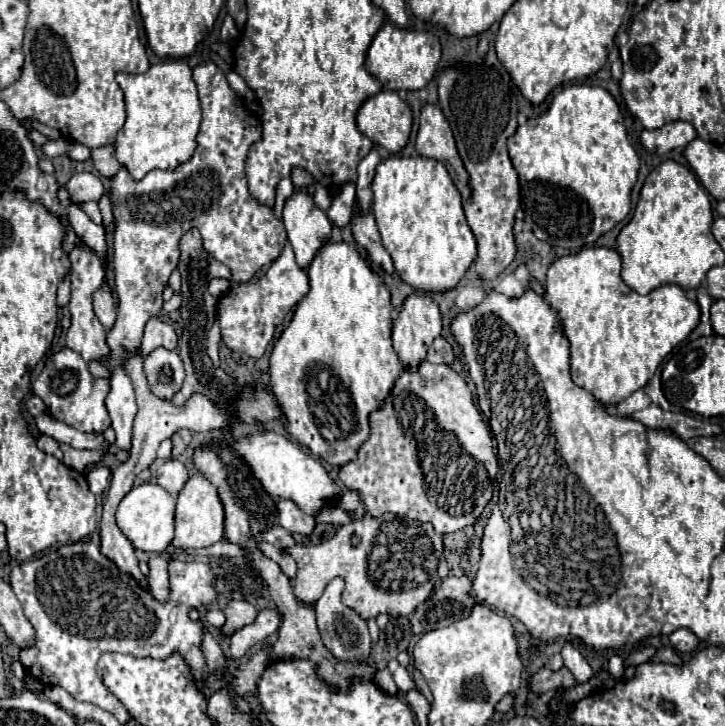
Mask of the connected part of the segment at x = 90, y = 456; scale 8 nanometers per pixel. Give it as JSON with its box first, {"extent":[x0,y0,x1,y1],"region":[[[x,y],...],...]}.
{"extent":[59,444,107,472],"region":[[[59,444],[59,448],[65,454],[63,456],[65,464],[71,466],[73,470],[77,470],[77,472],[81,472],[91,462],[93,464],[101,464],[101,460],[107,454],[107,450],[77,450],[77,448],[69,446],[69,444]]]}

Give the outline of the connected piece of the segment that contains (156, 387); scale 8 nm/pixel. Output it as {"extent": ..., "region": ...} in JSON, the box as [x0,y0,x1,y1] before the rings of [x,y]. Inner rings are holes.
{"extent":[143,348,183,398],"region":[[[157,348],[143,356],[143,370],[149,380],[149,388],[159,398],[171,398],[183,384],[183,362],[177,350]]]}

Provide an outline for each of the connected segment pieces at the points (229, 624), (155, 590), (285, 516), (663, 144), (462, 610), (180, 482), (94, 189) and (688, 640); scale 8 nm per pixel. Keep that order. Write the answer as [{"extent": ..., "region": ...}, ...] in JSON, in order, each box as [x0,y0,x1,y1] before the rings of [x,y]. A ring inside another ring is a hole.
[{"extent":[221,600,257,636],"region":[[[231,600],[225,608],[225,616],[227,616],[227,622],[221,628],[221,632],[229,636],[231,632],[239,630],[241,626],[253,624],[257,618],[257,608],[249,602],[243,602],[243,600]]]},{"extent":[149,554,169,600],"region":[[[155,554],[149,558],[149,590],[151,594],[159,600],[167,600],[167,588],[169,588],[169,576],[167,576],[167,556],[165,554]]]},{"extent":[275,498,315,534],"region":[[[275,498],[277,502],[277,518],[279,524],[289,530],[289,532],[299,532],[299,534],[311,534],[315,528],[313,516],[305,514],[295,502],[289,502],[285,498]]]},{"extent":[641,122,697,154],"region":[[[669,122],[657,130],[645,130],[641,134],[641,144],[655,154],[667,154],[673,148],[685,148],[689,142],[697,138],[693,124],[689,122]]]},{"extent":[409,576,481,634],"region":[[[447,576],[439,590],[417,606],[417,612],[409,622],[409,632],[421,634],[431,628],[437,630],[441,626],[449,626],[449,622],[467,618],[477,604],[481,602],[473,596],[473,582],[469,576]]]},{"extent":[155,460,189,496],"region":[[[165,460],[159,468],[157,468],[157,476],[155,476],[155,482],[159,486],[163,486],[169,494],[177,496],[179,490],[185,486],[189,474],[187,474],[187,468],[179,462],[179,460]]]},{"extent":[63,172,103,202],"region":[[[89,172],[75,174],[63,188],[69,192],[71,202],[99,202],[103,194],[101,180]]]},{"extent":[669,628,699,654],"region":[[[687,628],[675,630],[675,632],[669,636],[669,642],[671,642],[671,646],[673,646],[679,654],[691,654],[691,652],[699,646],[697,636],[695,636],[691,630],[687,630]]]}]

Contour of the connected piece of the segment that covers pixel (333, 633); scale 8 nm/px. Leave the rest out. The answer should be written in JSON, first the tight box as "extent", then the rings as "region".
{"extent":[315,578,371,660],"region":[[[333,578],[323,596],[315,602],[315,614],[317,614],[317,628],[319,634],[325,642],[325,648],[341,660],[367,660],[369,650],[371,650],[371,638],[369,638],[369,630],[367,630],[367,622],[355,612],[349,610],[349,606],[345,606],[341,602],[341,594],[343,594],[345,582],[343,578]]]}

